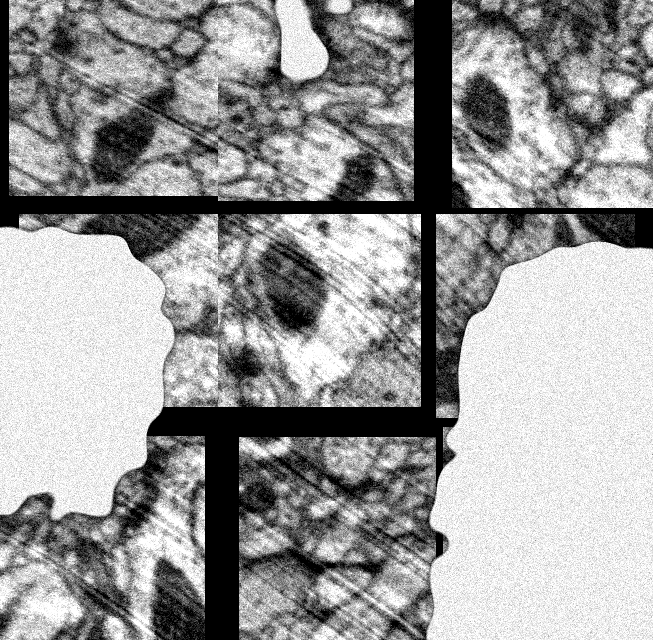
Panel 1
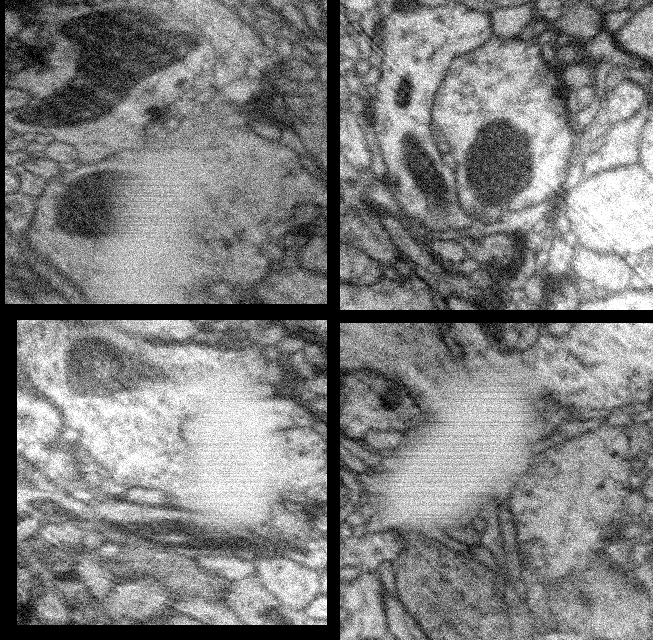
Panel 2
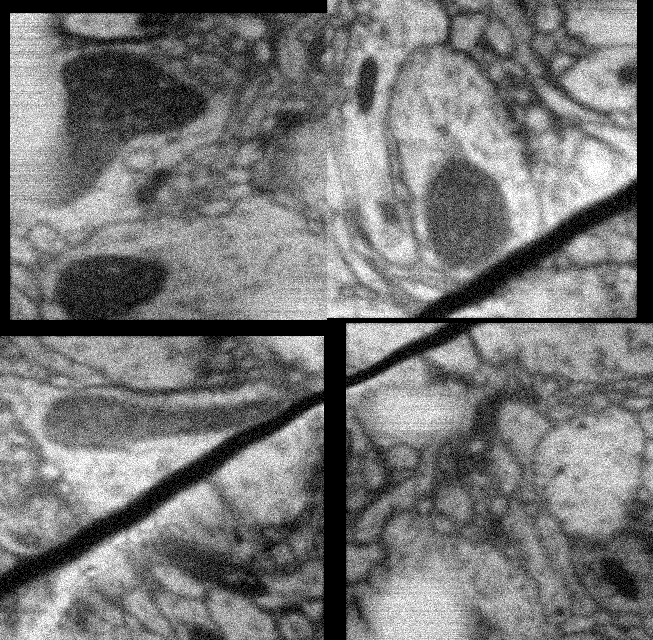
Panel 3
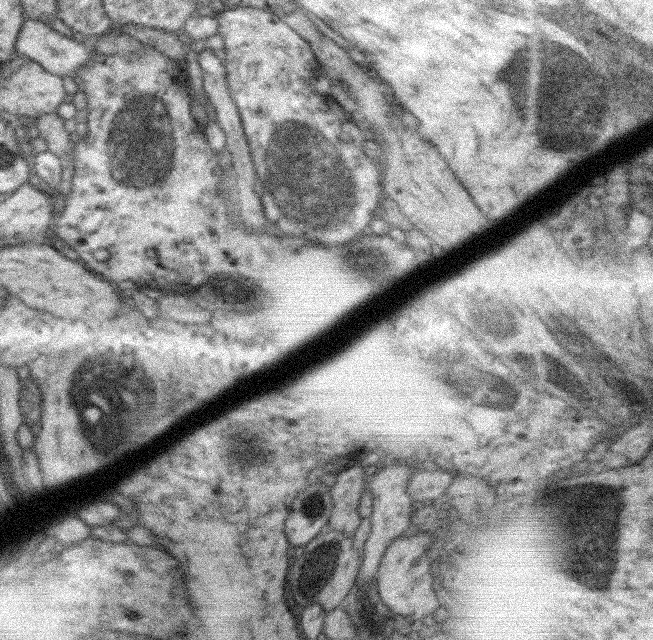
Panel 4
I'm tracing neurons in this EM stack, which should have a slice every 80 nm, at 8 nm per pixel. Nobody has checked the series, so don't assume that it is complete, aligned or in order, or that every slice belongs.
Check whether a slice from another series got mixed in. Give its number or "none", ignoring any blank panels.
4

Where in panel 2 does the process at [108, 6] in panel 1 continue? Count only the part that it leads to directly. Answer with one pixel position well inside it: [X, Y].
[607, 271]

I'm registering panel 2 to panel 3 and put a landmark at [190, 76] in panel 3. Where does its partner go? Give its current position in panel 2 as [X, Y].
[185, 15]

